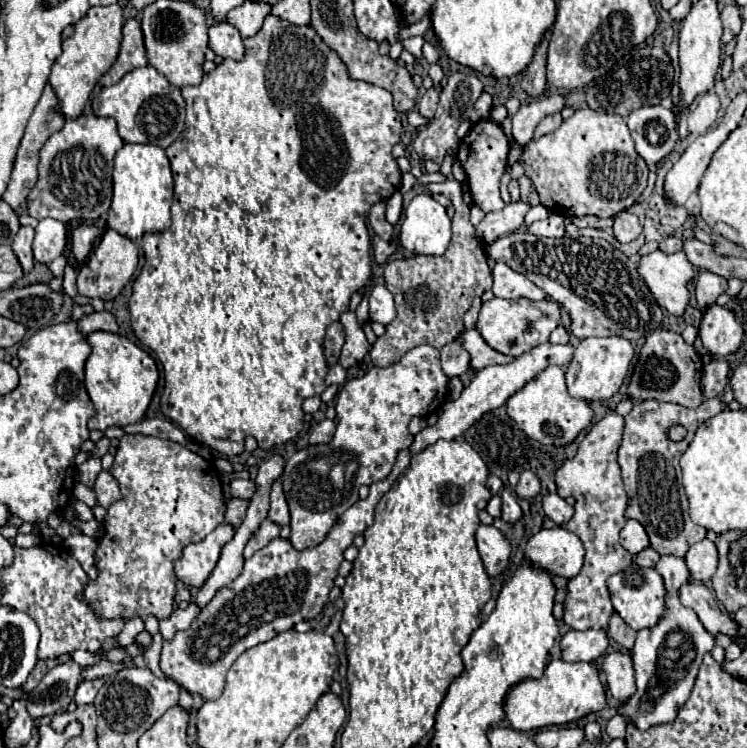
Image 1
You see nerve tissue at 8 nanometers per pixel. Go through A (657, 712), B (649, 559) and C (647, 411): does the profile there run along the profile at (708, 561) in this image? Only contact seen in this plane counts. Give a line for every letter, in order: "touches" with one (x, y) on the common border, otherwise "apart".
A: touches (687, 568)
B: apart
C: touches (693, 544)

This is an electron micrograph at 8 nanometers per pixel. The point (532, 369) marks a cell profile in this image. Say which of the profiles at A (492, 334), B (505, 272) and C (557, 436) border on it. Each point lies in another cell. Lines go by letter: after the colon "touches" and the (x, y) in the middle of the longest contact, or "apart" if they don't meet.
A: touches (531, 348)
B: apart
C: touches (533, 378)

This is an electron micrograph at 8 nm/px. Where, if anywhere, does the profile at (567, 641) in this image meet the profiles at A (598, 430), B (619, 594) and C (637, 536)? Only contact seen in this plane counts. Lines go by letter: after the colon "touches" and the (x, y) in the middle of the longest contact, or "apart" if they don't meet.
A: touches (588, 628)
B: apart
C: apart

